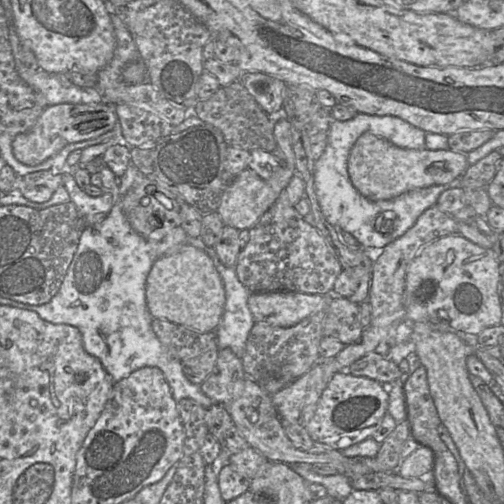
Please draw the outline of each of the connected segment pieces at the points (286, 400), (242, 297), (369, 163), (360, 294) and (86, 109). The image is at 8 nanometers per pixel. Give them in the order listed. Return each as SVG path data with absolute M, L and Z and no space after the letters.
M460 234L443 236L425 245L407 268L405 289L398 310L391 315L372 318L356 342L346 345L335 357L320 357L317 364L305 374L271 396L283 427L299 422L306 392L312 384L317 384L324 377L332 378L334 374L347 370L361 357L374 352L379 343L392 336L402 322L436 324L437 319L441 318L453 328L472 334L479 334L487 327L501 324L502 266L491 248L484 248Z
M213 263L223 282L225 291L224 311L216 328L219 350L229 348L242 358L248 335L255 324L248 307L250 291L240 282L233 267Z
M365 132L351 148L347 168L350 181L359 194L371 201L389 200L414 189L448 184L460 178L469 166L466 154L451 149L404 149Z
M360 267L343 269L335 281L333 294L360 304L368 298L370 281L370 271Z
M64 103L47 106L31 129L13 139L13 155L24 165L36 166L67 145L91 140L112 131L116 126L118 126L118 117L113 105Z

